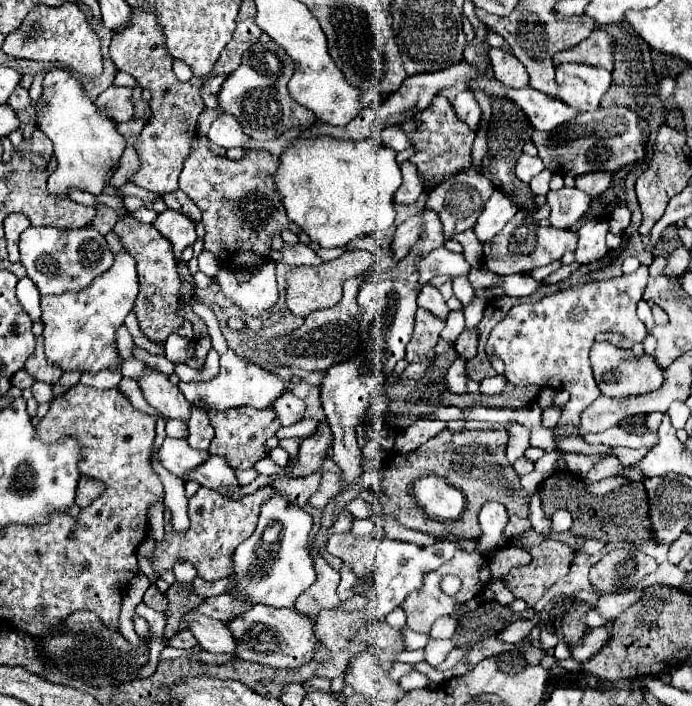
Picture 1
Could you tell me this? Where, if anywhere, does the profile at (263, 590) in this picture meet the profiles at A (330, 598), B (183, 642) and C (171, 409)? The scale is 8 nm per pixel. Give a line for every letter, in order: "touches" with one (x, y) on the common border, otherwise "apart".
A: touches (311, 585)
B: apart
C: apart

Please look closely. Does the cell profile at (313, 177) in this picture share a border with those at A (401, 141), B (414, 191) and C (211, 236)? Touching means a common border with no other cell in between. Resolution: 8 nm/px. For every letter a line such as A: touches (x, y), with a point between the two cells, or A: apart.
A: touches (389, 146)
B: touches (399, 185)
C: touches (281, 199)

